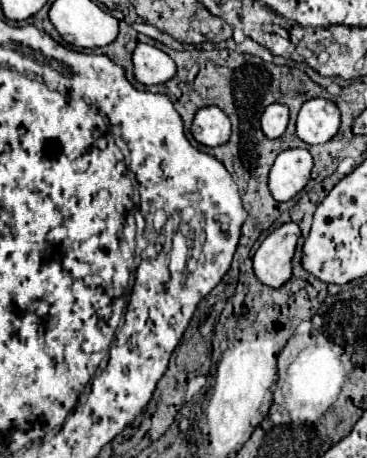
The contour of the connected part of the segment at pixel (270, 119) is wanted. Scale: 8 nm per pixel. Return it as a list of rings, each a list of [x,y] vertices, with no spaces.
[[[271,104],[265,108],[261,118],[261,128],[267,138],[279,138],[289,124],[289,110],[283,104]]]

